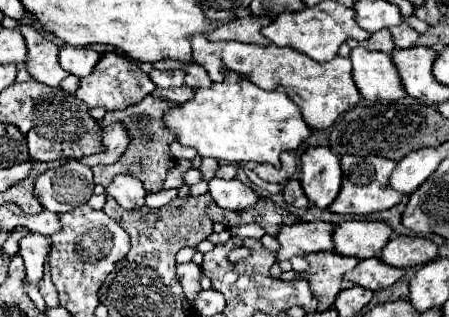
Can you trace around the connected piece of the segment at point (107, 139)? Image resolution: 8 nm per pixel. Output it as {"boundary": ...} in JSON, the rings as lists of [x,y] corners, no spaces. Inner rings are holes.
{"boundary":[[[117,122],[117,124],[109,124],[107,128],[103,128],[103,146],[107,148],[101,154],[95,156],[87,156],[87,160],[81,160],[87,166],[95,166],[95,164],[113,164],[119,160],[119,156],[125,152],[125,148],[129,146],[129,130]]]}

